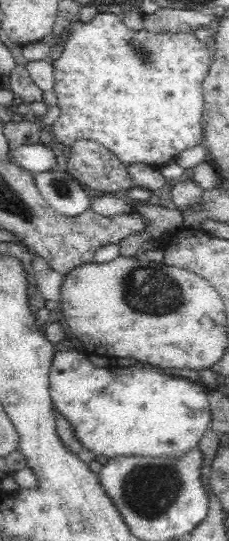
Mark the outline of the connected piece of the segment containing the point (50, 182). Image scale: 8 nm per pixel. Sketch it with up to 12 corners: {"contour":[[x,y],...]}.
{"contour":[[33,173],[43,200],[78,217],[90,207],[85,187],[69,173]]}

